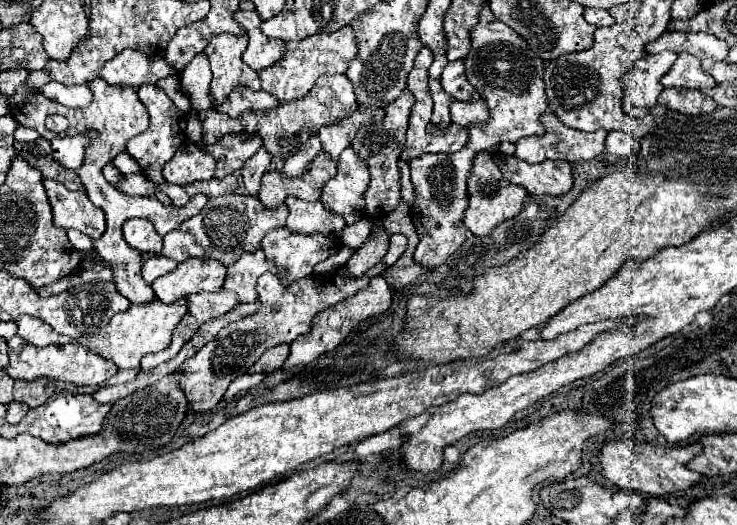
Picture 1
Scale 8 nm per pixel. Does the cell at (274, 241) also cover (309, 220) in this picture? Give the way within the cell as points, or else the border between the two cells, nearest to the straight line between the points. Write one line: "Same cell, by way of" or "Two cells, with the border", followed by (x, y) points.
Two cells, with the border (285, 226), (289, 228), (291, 232), (300, 232), (301, 234), (317, 233), (332, 239), (339, 238)

